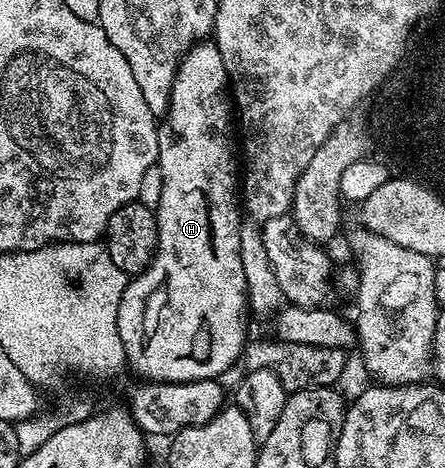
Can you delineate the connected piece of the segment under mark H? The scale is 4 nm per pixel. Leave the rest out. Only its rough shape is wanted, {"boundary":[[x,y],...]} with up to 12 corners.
{"boundary":[[215,43],[160,130],[127,368],[210,381],[248,333],[234,101]]}

